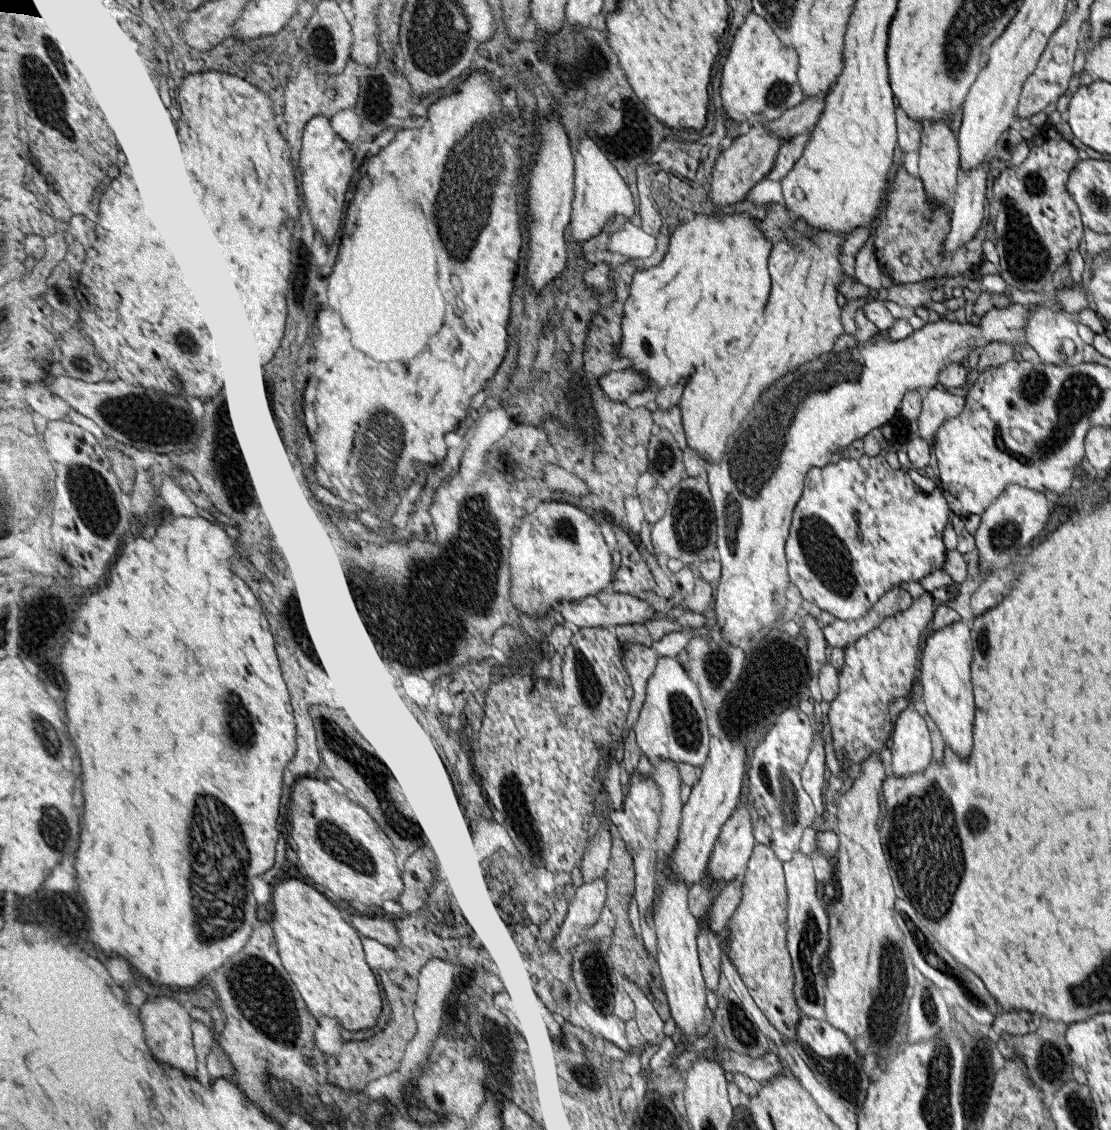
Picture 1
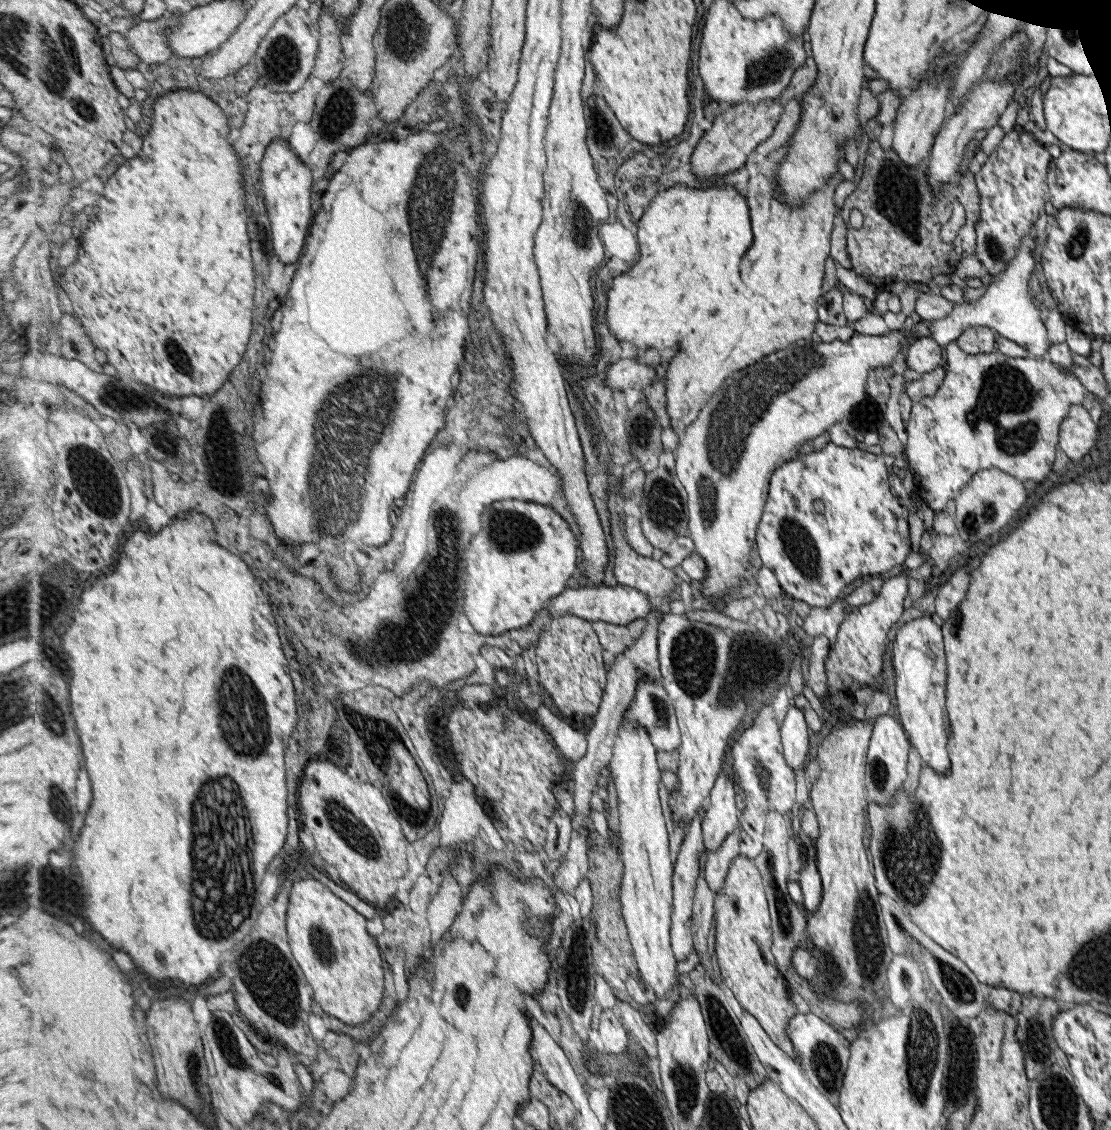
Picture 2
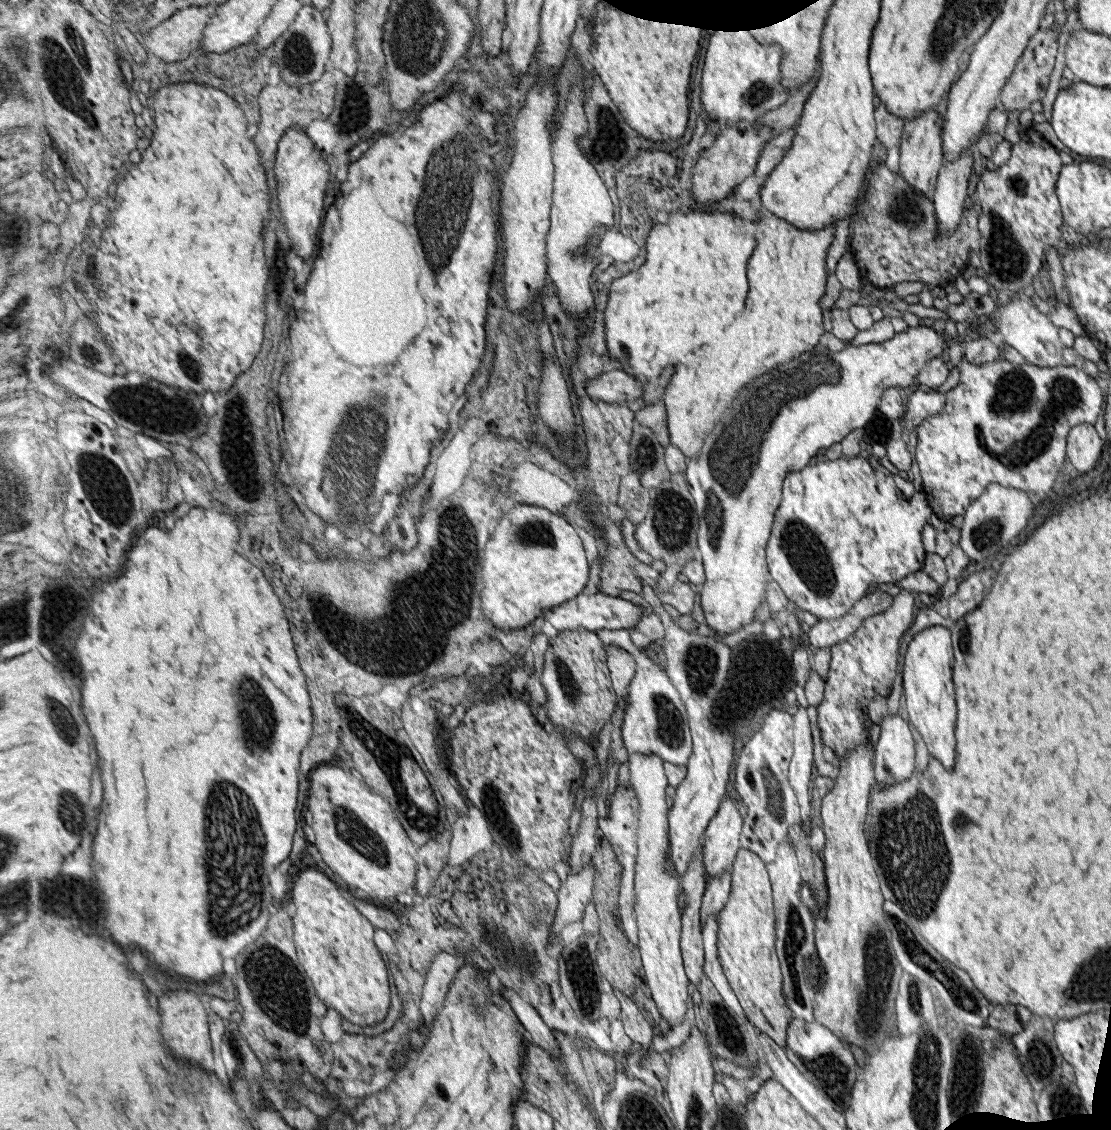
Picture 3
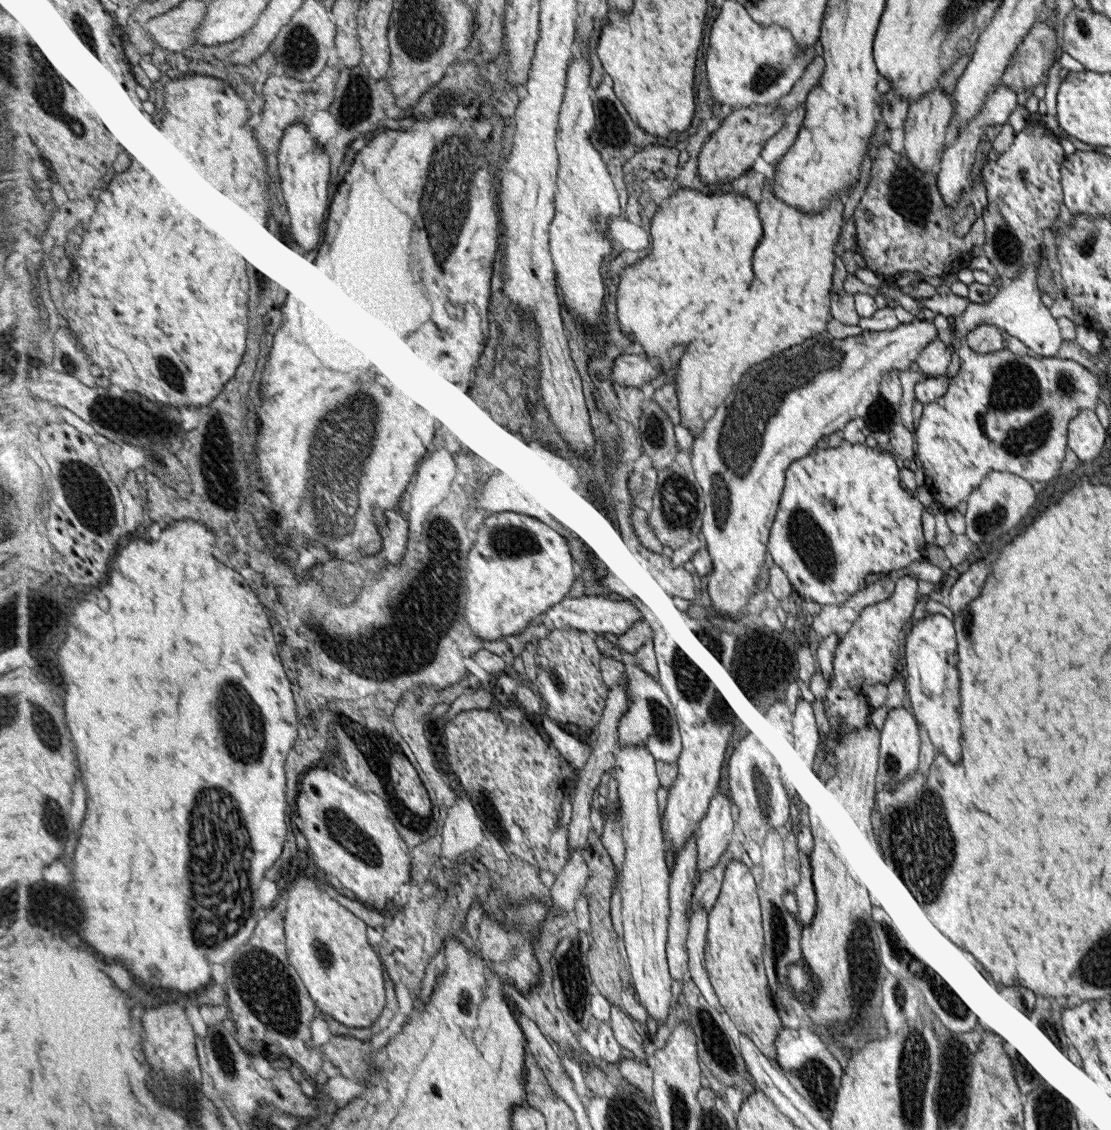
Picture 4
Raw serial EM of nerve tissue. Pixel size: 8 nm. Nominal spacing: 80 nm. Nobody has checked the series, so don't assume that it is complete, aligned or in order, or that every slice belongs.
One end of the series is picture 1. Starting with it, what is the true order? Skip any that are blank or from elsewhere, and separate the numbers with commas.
1, 3, 4, 2

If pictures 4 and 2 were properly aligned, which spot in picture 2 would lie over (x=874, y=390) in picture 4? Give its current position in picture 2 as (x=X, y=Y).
(x=866, y=397)

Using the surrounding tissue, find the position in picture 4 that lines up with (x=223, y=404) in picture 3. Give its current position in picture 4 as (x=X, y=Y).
(x=211, y=416)

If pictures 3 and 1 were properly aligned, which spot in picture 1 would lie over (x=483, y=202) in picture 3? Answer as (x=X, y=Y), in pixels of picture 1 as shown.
(x=498, y=196)

